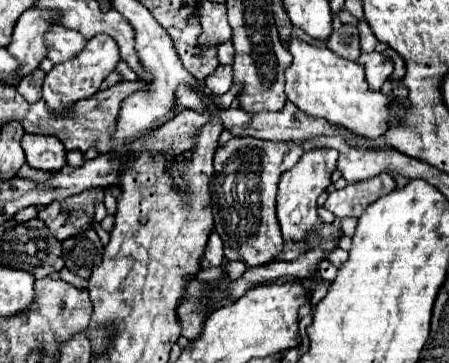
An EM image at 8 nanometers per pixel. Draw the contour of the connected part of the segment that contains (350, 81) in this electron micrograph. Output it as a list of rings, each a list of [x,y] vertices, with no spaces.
[[[298,36],[290,40],[288,52],[294,60],[286,68],[286,96],[302,112],[314,118],[326,118],[330,124],[344,126],[366,138],[382,136],[396,122],[398,112],[394,116],[388,114],[388,96],[368,88],[364,66],[360,66],[358,62],[340,58],[326,46],[308,44]]]

